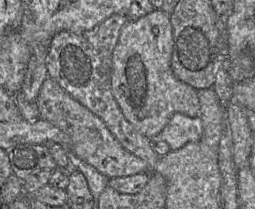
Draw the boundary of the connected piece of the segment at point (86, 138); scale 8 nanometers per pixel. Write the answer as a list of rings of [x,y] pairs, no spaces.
[[[47,76],[36,103],[40,118],[65,132],[71,139],[71,151],[103,175],[116,178],[148,171],[144,160],[127,151],[98,116],[75,100],[53,78]]]

